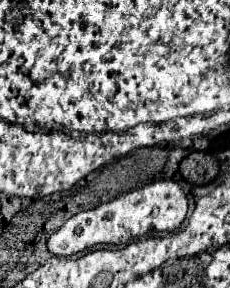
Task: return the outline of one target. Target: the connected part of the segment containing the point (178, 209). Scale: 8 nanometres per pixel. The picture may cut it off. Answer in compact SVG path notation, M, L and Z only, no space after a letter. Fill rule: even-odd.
M161 179L149 185L137 187L113 201L101 203L95 209L73 215L59 231L47 239L51 253L63 257L73 255L93 245L125 245L135 237L153 233L171 233L181 227L189 208L188 195L177 181Z

